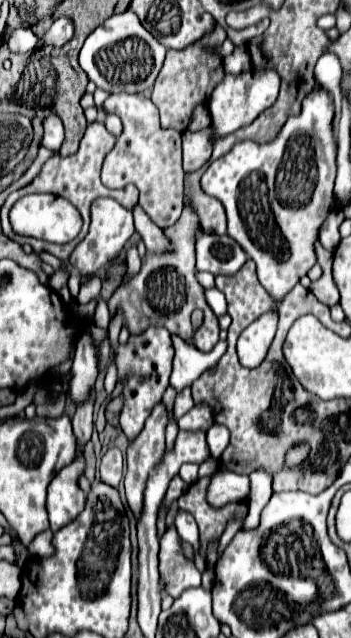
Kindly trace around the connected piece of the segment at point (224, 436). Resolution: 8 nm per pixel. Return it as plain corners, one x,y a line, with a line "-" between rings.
212,425
206,433
206,439
208,439
208,447
210,447
210,453
214,459
220,459
220,455
224,453
224,449
228,447
230,443
230,431
222,425

